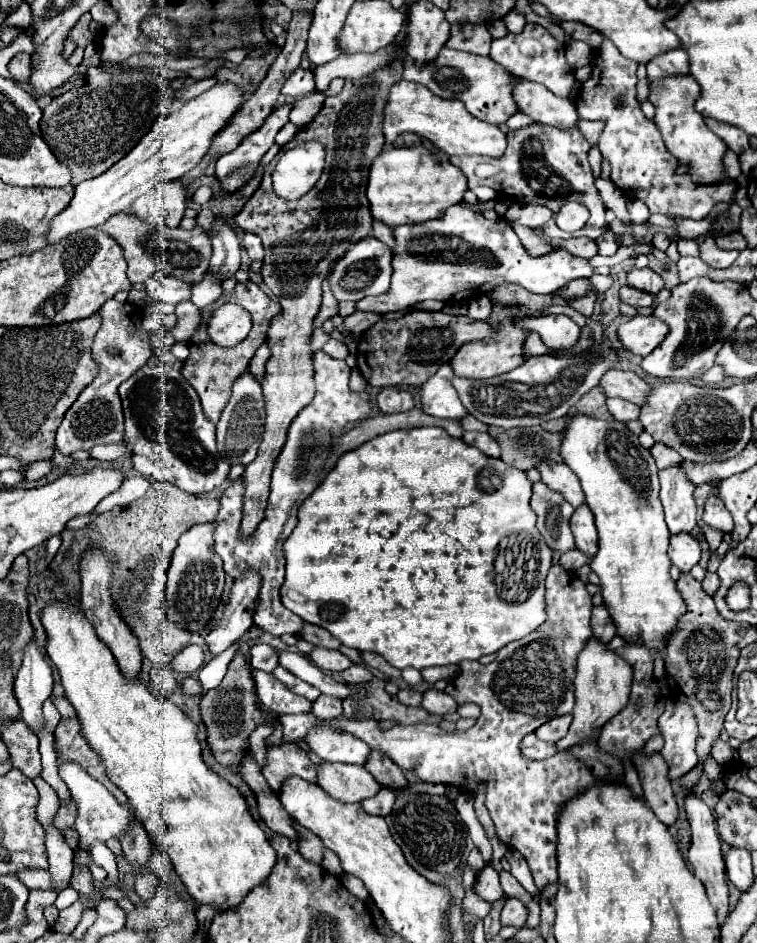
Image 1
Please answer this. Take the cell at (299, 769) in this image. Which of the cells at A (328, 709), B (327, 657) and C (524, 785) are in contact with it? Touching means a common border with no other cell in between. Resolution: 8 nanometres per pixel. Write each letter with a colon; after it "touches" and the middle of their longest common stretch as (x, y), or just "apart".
A: apart
B: apart
C: touches (289, 743)

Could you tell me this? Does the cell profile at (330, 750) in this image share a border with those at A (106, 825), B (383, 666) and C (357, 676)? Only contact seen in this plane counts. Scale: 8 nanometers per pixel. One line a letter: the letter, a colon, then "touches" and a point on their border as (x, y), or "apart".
A: apart
B: apart
C: apart

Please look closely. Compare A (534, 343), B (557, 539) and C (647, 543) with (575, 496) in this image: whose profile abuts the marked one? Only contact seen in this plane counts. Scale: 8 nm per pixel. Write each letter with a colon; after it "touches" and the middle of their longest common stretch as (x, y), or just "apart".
A: apart
B: touches (558, 493)
C: touches (578, 479)

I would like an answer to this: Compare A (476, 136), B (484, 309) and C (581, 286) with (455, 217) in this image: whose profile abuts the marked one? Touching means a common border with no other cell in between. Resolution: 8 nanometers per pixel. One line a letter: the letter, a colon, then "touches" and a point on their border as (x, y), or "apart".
A: apart
B: touches (477, 296)
C: touches (570, 282)

